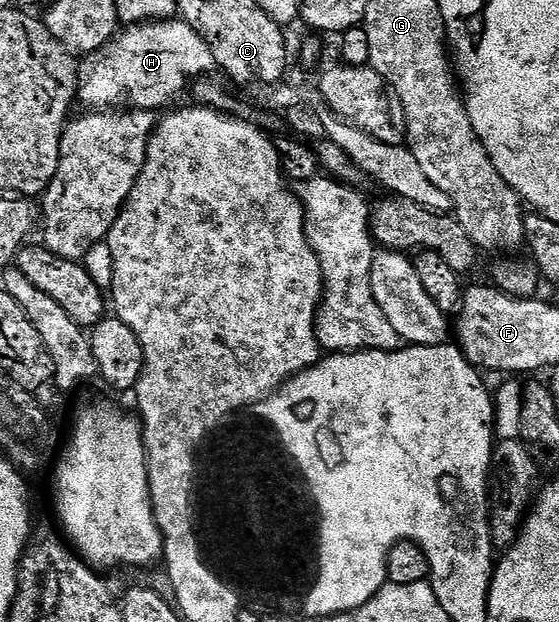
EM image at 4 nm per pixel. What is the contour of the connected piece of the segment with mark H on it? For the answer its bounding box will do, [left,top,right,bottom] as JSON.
[78,20,217,112]

